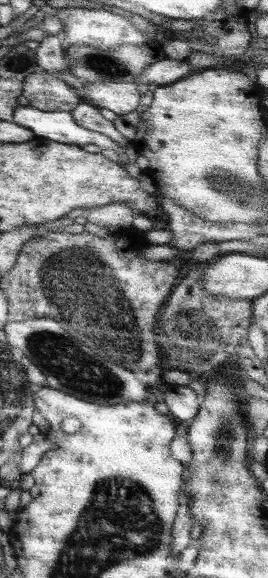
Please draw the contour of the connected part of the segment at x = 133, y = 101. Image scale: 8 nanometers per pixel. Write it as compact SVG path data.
M97 82L84 84L86 90L86 103L105 108L117 116L123 116L139 107L142 95L139 94L138 85L124 82Z

